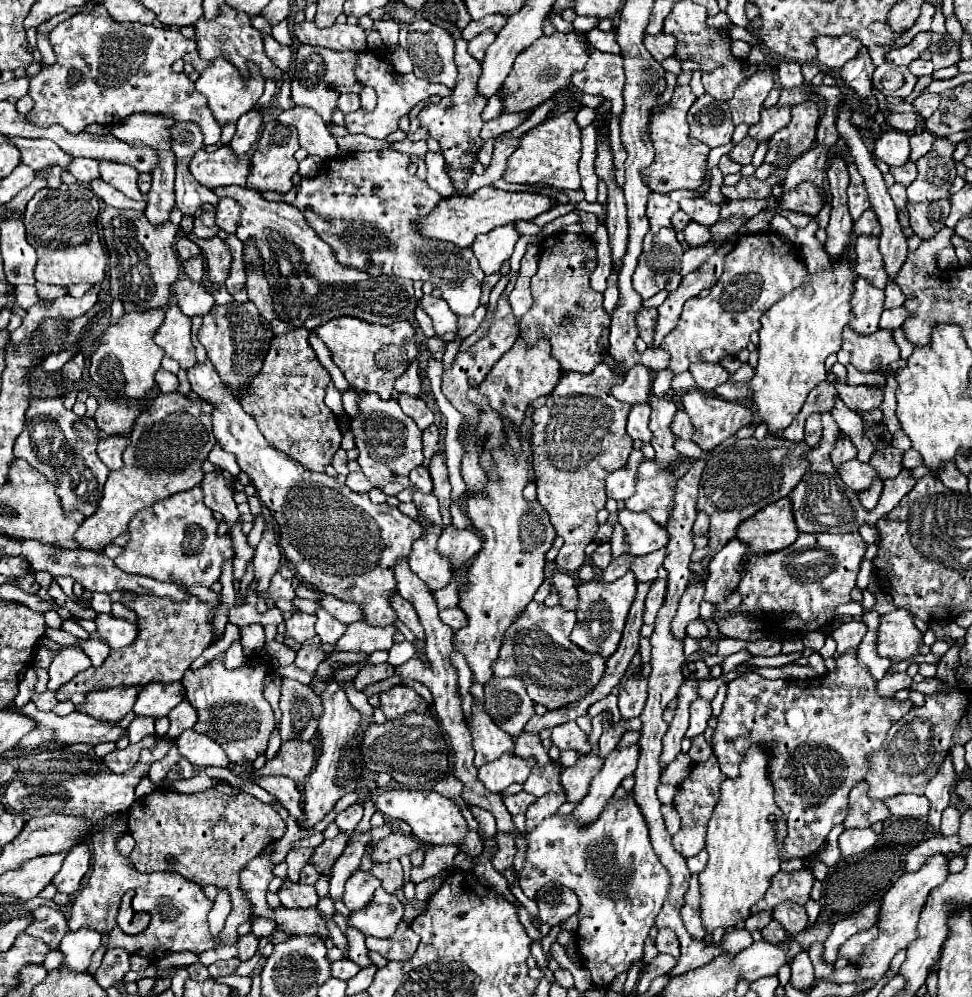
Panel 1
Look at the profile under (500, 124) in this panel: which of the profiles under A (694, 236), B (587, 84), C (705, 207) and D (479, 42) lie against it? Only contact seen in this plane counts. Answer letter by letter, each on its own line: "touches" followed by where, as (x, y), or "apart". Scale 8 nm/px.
A: apart
B: apart
C: apart
D: apart

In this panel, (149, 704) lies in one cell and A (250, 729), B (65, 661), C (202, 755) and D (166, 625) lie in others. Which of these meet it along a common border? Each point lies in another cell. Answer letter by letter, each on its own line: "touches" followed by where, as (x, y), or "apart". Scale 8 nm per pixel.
A: touches (183, 689)
B: apart
C: apart
D: touches (160, 682)

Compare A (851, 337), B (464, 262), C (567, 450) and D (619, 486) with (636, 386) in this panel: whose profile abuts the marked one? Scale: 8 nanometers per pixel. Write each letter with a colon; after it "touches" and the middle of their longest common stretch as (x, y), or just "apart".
A: apart
B: apart
C: touches (619, 398)
D: apart

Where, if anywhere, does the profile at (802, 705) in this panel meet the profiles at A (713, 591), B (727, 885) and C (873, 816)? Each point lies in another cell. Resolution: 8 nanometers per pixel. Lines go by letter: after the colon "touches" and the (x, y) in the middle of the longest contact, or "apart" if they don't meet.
A: apart
B: touches (768, 778)
C: touches (847, 799)

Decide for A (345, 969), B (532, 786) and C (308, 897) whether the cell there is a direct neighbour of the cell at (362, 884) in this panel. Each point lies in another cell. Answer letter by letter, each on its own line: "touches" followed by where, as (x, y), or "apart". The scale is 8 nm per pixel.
A: apart
B: apart
C: apart

